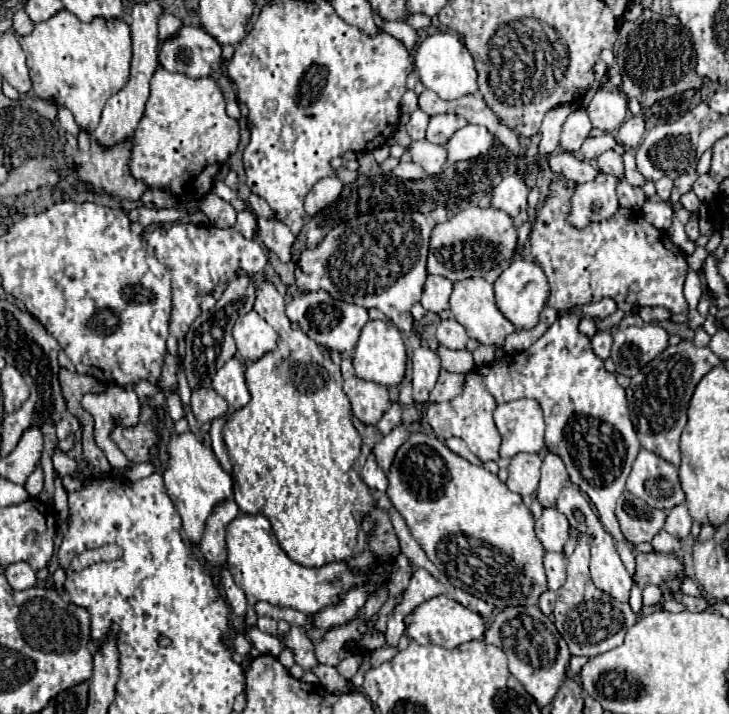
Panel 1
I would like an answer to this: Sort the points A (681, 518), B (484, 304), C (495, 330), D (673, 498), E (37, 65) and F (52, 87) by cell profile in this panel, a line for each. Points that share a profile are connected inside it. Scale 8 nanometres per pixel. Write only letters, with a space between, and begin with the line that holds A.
A
B C
D
E F

